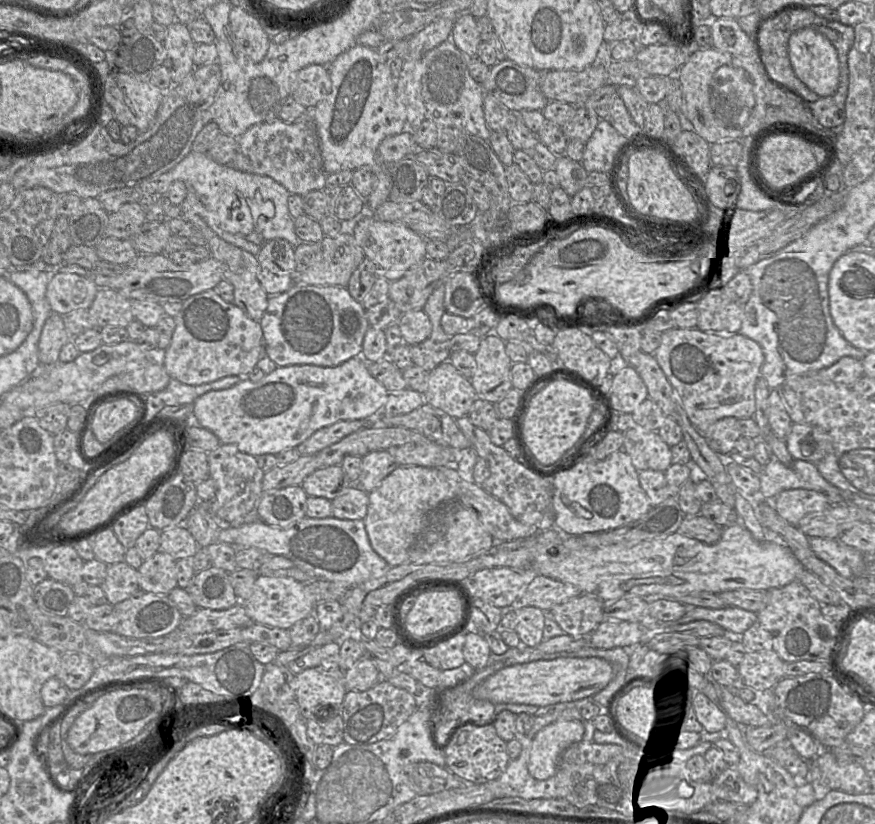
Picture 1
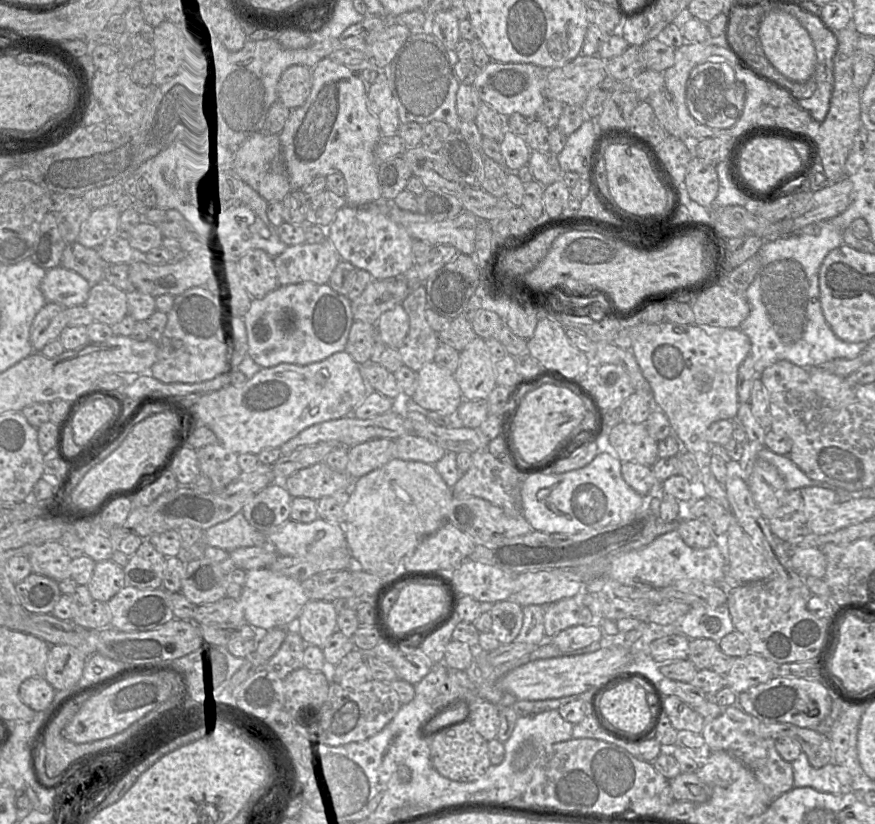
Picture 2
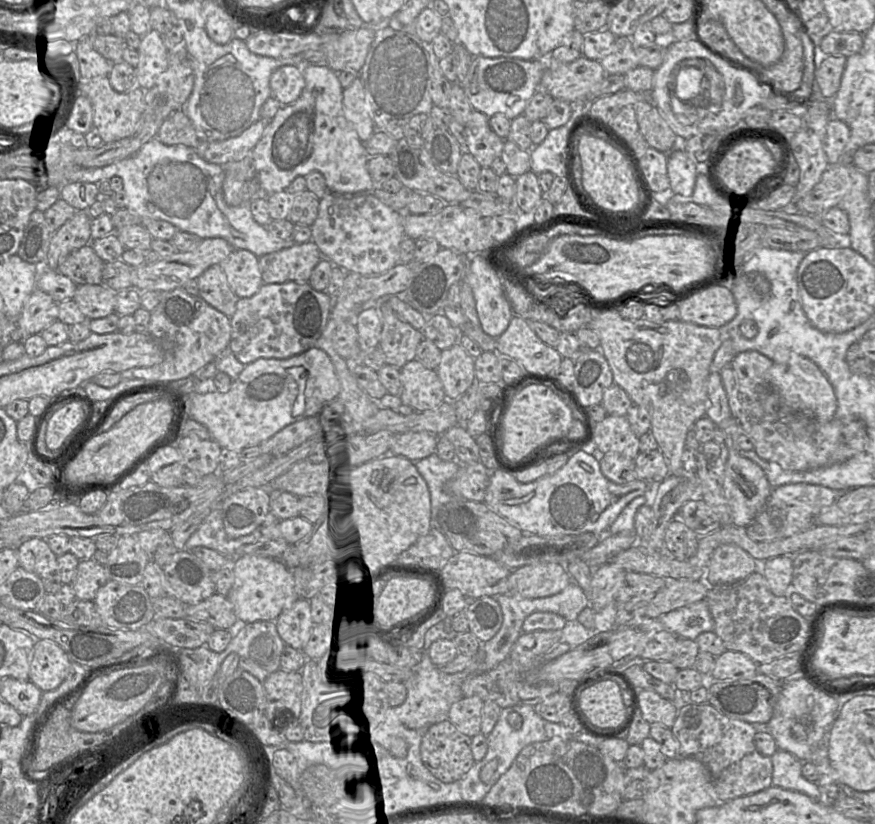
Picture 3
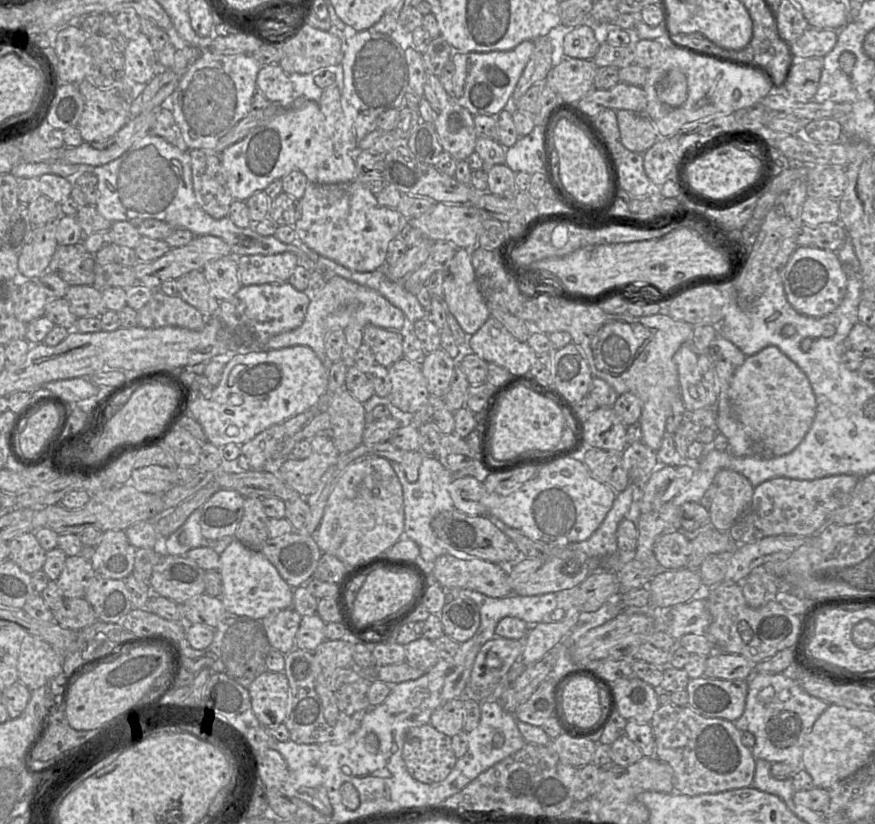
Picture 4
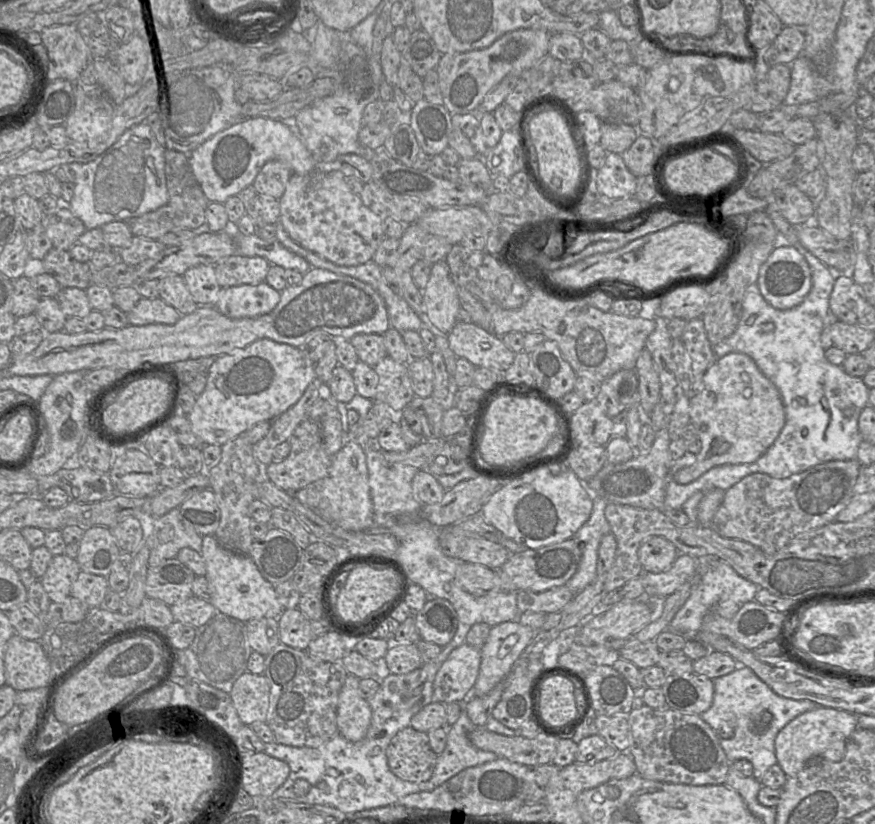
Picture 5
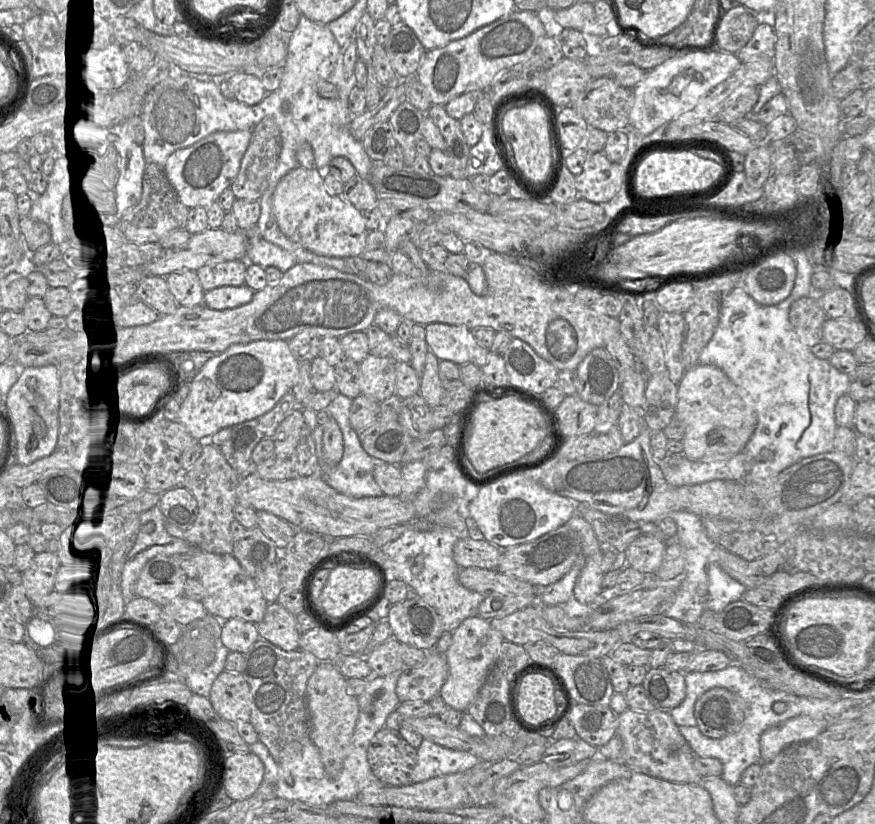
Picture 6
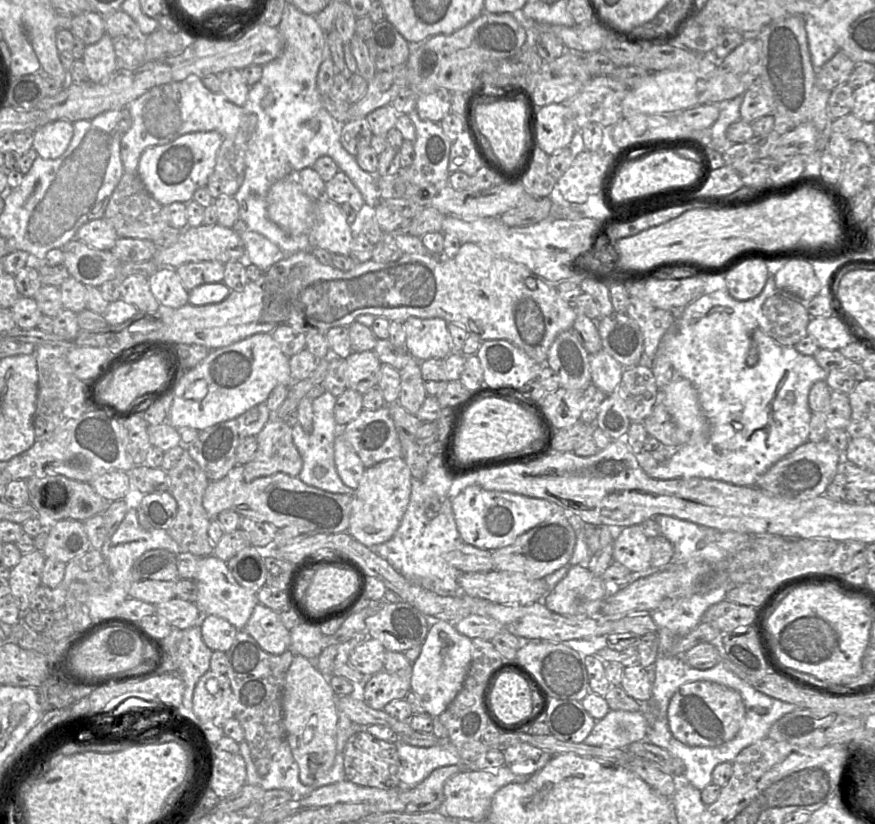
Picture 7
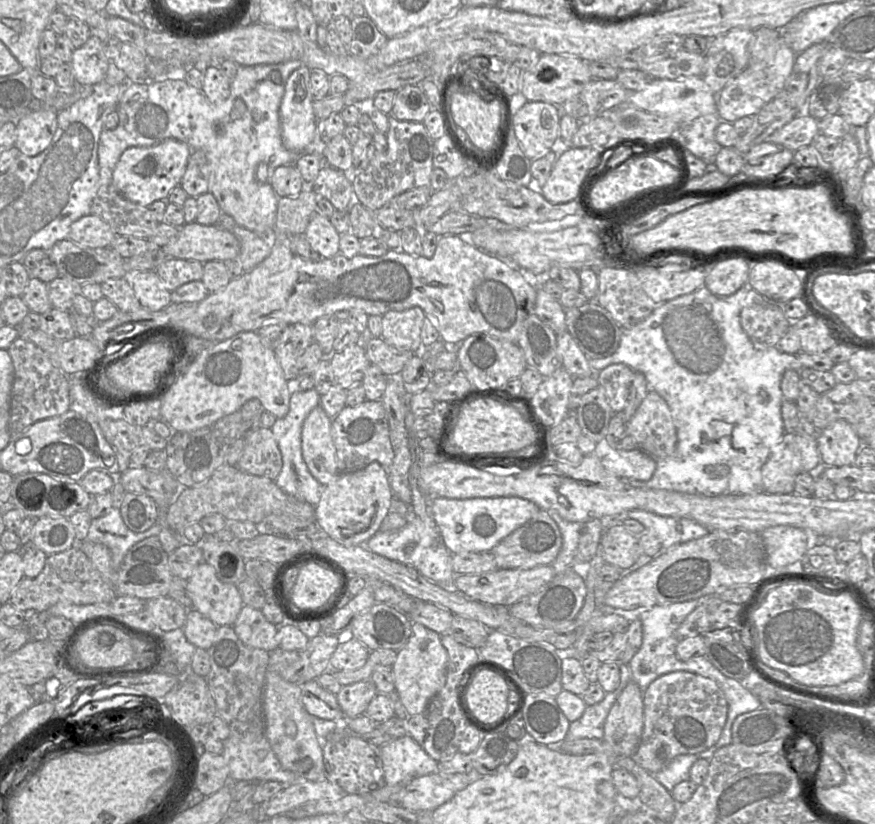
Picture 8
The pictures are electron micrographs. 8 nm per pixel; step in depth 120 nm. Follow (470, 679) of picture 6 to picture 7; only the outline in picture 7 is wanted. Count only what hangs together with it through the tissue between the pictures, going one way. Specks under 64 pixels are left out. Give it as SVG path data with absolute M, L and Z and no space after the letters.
M441 620L432 622L420 654L411 663L411 693L416 696L426 714L436 717L441 714L462 689L472 659L472 638L457 631L454 623Z

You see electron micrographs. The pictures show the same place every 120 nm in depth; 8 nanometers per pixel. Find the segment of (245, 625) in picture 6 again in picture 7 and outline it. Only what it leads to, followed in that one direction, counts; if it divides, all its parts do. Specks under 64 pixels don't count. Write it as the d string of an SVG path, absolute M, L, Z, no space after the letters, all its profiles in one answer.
M213 615L202 616L199 626L204 643L212 651L226 652L238 632L227 620Z

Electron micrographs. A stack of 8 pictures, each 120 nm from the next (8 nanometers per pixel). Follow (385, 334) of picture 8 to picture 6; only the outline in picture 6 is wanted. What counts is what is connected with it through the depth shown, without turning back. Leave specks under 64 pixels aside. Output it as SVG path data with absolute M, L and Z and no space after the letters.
M430 323L424 326L425 340L437 359L458 365L476 364L480 367L488 362L490 354L475 339L472 330L465 326Z

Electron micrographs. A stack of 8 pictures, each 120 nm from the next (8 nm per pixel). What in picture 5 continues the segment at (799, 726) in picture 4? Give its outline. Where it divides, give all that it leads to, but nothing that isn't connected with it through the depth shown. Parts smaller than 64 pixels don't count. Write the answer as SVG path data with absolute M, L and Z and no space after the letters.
M738 665L733 672L713 680L713 703L700 716L722 739L722 747L729 761L750 762L752 776L757 780L761 780L763 774L777 764L774 742L779 731L799 715L821 707L812 701L794 700L776 694L745 666Z

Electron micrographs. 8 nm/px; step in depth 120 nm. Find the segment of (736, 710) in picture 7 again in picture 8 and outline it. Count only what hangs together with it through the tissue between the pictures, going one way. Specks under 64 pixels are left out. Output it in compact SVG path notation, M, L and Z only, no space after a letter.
M675 671L661 675L643 690L643 702L643 732L631 757L653 775L679 755L696 754L715 746L727 723L728 703L721 688L695 673Z

